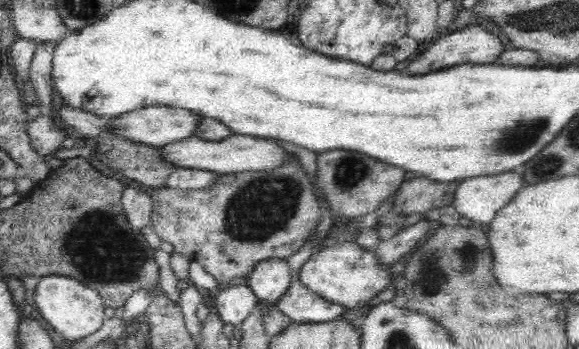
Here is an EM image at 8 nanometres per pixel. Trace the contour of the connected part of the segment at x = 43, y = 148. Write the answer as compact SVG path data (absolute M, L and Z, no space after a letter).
M41 114L32 121L27 121L26 131L34 151L45 157L63 148L62 144L69 136L66 136L62 126L61 121L56 122L48 114Z

